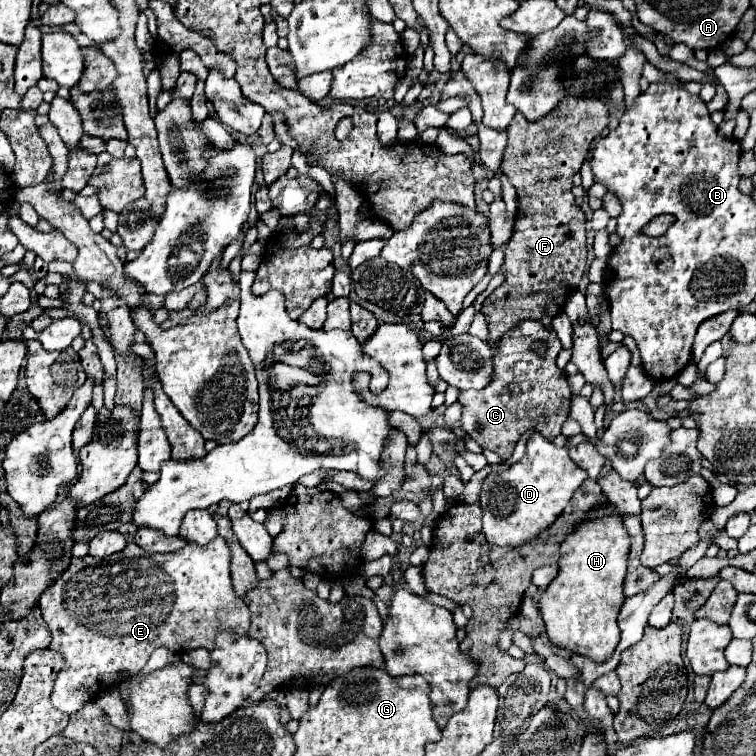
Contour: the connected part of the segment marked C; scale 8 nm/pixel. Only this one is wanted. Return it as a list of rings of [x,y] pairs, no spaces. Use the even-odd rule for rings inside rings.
[[[524,320],[518,326],[514,326],[514,330],[510,330],[510,334],[506,334],[506,338],[502,338],[502,342],[498,342],[498,346],[492,350],[494,378],[490,380],[490,384],[482,390],[460,390],[460,394],[458,394],[458,402],[462,406],[460,428],[466,434],[470,434],[470,438],[476,440],[482,448],[496,452],[502,460],[510,458],[518,438],[528,428],[542,426],[542,436],[546,440],[554,440],[560,434],[564,420],[568,418],[570,402],[572,402],[572,392],[570,392],[570,386],[568,386],[566,372],[556,366],[556,356],[558,356],[560,350],[562,350],[562,344],[560,344],[558,336],[552,330],[546,330],[546,326],[542,326],[540,322]],[[534,340],[546,340],[548,352],[544,356],[536,354],[530,348]]]

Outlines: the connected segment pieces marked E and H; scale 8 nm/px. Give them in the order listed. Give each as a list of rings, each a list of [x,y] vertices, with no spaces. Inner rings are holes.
[[[214,538],[214,542],[201,546],[198,544],[186,544],[182,550],[178,552],[172,552],[170,554],[170,564],[168,564],[168,556],[166,556],[166,570],[162,572],[164,564],[160,564],[164,556],[162,554],[150,554],[150,560],[152,560],[152,572],[150,572],[150,578],[152,580],[168,580],[170,576],[170,582],[104,582],[104,560],[102,560],[102,566],[100,566],[100,558],[94,558],[94,556],[84,556],[84,558],[74,558],[70,562],[70,566],[62,572],[62,576],[58,576],[58,580],[54,580],[54,586],[50,586],[50,590],[46,590],[46,594],[42,594],[42,598],[38,600],[40,604],[40,610],[42,610],[42,618],[44,622],[48,624],[50,632],[52,632],[52,642],[50,642],[50,650],[62,654],[64,658],[64,666],[62,670],[56,674],[56,680],[54,680],[54,688],[52,688],[52,704],[56,710],[64,712],[64,714],[74,714],[78,712],[82,706],[88,704],[88,700],[92,700],[94,696],[98,696],[100,692],[104,692],[106,688],[112,688],[116,684],[116,678],[120,674],[138,674],[144,664],[148,662],[150,654],[158,648],[158,646],[164,646],[176,654],[182,654],[182,652],[188,652],[188,650],[196,650],[196,648],[214,648],[214,634],[218,628],[226,628],[226,630],[234,630],[238,634],[246,634],[248,632],[248,626],[250,626],[250,612],[246,608],[246,604],[242,602],[242,598],[234,592],[232,588],[232,580],[230,580],[230,568],[228,568],[228,562],[230,562],[230,552],[228,552],[228,546],[226,546],[226,540],[224,538]]]
[[[600,514],[598,518],[582,522],[564,542],[562,542],[562,556],[558,560],[558,576],[548,584],[548,588],[542,592],[538,600],[538,610],[546,624],[546,634],[550,642],[558,648],[564,648],[572,654],[580,654],[586,658],[592,658],[596,662],[602,662],[610,658],[610,654],[616,650],[620,642],[618,634],[618,612],[624,602],[622,582],[626,576],[626,560],[628,560],[628,548],[630,538],[626,534],[626,528],[622,526],[622,520],[612,514]]]

